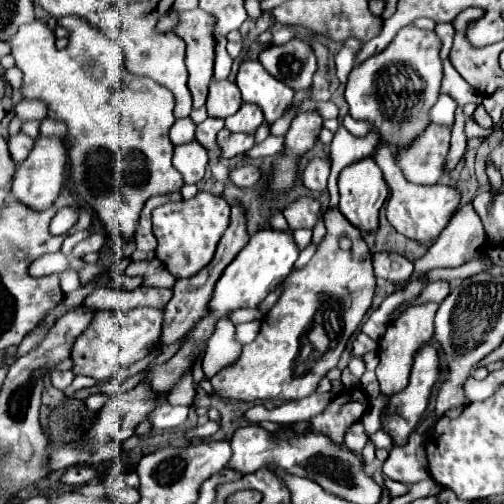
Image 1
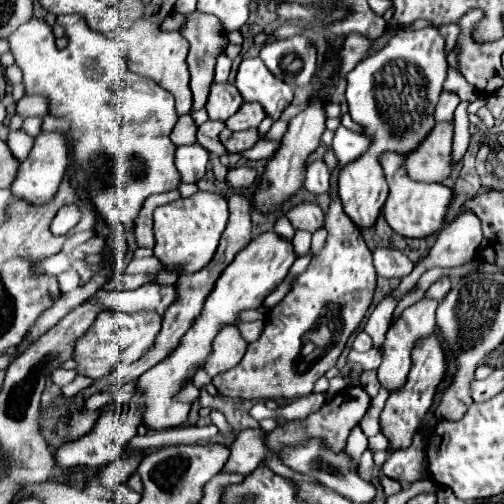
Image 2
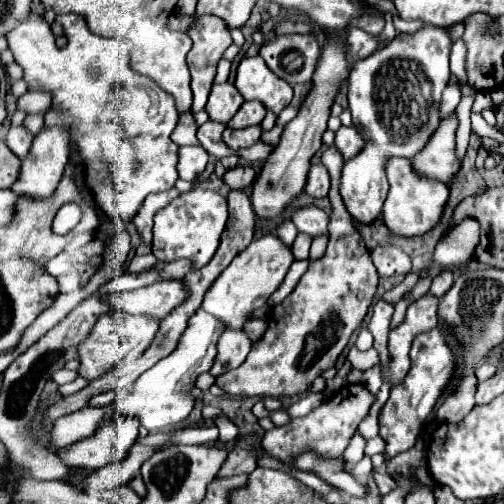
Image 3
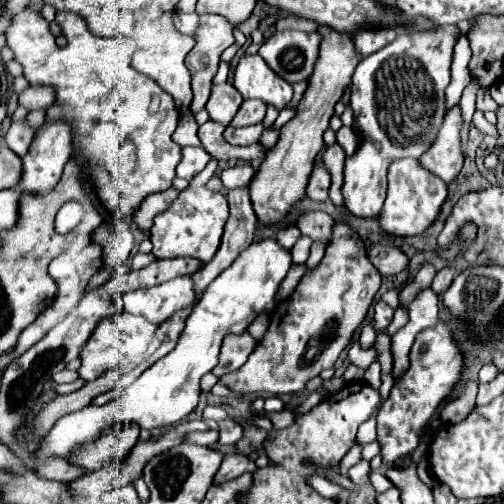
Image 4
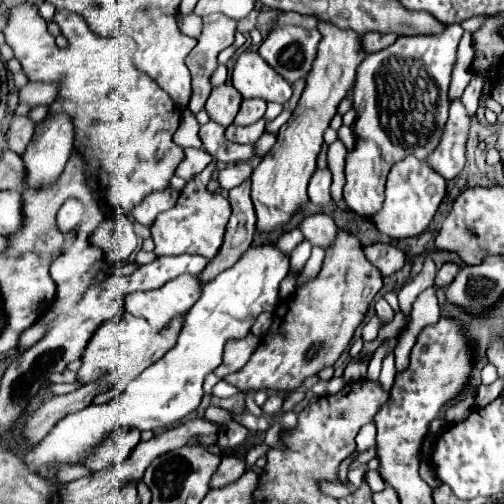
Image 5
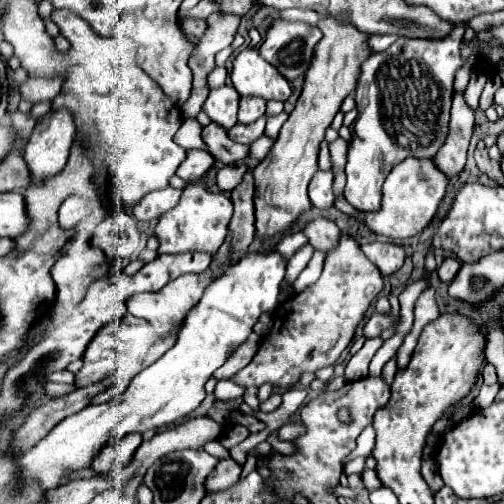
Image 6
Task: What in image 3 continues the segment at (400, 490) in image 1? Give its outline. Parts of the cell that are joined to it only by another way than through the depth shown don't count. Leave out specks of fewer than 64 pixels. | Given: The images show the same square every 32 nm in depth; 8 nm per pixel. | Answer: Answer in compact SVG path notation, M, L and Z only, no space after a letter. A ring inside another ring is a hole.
M378 468L378 470L374 472L374 482L376 482L380 494L388 494L390 490L394 490L394 488L398 486L398 484L384 472L384 468Z

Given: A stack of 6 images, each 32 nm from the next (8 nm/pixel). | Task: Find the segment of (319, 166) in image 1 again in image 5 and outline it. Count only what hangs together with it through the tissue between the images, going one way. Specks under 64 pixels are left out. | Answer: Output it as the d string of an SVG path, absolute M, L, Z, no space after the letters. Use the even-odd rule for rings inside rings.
M320 170L312 176L310 184L308 184L308 196L314 204L318 206L326 206L332 202L330 196L330 184L332 184L332 172L330 170Z

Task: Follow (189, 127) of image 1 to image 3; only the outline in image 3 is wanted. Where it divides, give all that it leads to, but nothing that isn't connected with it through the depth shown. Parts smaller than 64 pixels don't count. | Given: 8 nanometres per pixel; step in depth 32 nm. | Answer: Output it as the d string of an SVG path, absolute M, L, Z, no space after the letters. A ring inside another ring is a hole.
M184 112L178 120L178 126L176 130L172 132L172 140L178 144L178 146L186 146L186 144L198 144L198 138L196 138L196 122L194 122L194 116L192 112Z

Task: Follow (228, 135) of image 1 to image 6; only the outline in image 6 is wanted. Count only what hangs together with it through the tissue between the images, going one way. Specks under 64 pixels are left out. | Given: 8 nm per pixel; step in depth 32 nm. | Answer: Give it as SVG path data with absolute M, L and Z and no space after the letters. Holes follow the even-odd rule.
M262 116L260 120L252 122L252 124L236 124L234 128L228 130L230 138L240 142L240 144L252 144L254 140L258 140L264 134L264 126L266 126L266 116Z

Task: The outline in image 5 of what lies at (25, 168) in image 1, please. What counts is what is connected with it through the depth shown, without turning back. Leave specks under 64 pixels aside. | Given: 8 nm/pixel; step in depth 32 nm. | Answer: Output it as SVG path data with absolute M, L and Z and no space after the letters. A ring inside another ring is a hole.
M54 114L46 116L40 124L36 124L34 136L30 144L26 146L26 152L22 154L26 164L26 186L32 188L44 188L52 184L64 170L64 164L68 162L70 154L74 150L74 124L68 114Z

